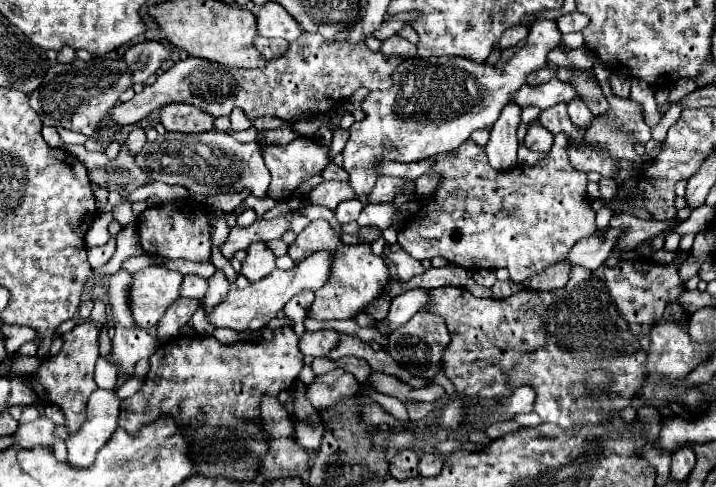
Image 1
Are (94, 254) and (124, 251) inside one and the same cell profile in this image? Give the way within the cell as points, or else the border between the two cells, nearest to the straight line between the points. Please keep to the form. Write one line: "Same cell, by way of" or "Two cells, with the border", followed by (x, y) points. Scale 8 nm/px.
Two cells, with the border (94, 268), (102, 267), (103, 265), (106, 265), (109, 262), (109, 259), (111, 259), (111, 257), (113, 256), (114, 250), (116, 248), (115, 239)

